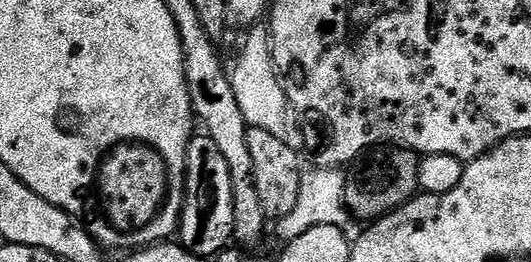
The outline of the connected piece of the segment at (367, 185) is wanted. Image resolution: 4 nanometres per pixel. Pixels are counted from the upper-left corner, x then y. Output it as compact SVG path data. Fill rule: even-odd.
M377 149L362 155L345 180L345 207L350 216L357 221L376 221L409 202L419 191L420 164L416 151L404 149Z

